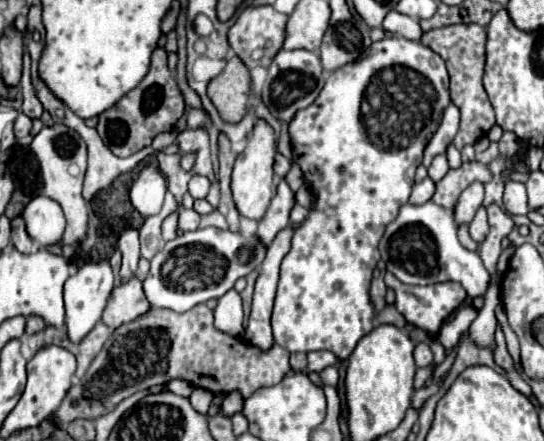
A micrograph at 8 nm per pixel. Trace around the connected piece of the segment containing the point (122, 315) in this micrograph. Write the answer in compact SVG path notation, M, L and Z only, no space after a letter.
M133 276L129 282L115 286L111 292L111 300L103 312L103 322L109 328L119 328L125 322L137 320L147 314L151 304L147 304L147 296L143 296L143 284Z

